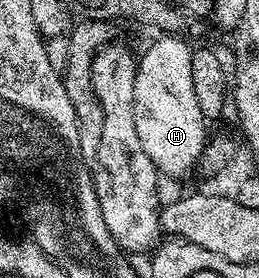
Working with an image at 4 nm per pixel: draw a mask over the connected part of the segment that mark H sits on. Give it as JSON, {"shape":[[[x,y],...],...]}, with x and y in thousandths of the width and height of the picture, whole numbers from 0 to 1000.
{"shape":[[[687,126],[610,137],[614,147],[568,169],[552,205],[529,209],[517,317],[525,486],[541,486],[541,529],[556,529],[556,558],[587,572],[614,626],[703,637],[780,568],[780,525],[803,504],[803,428],[757,374],[757,327],[741,327],[737,165]]]}

